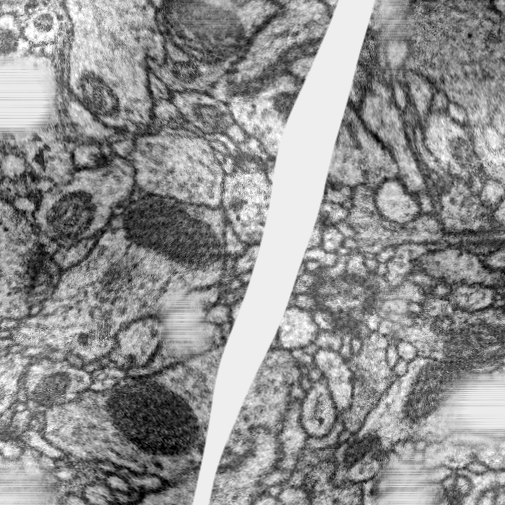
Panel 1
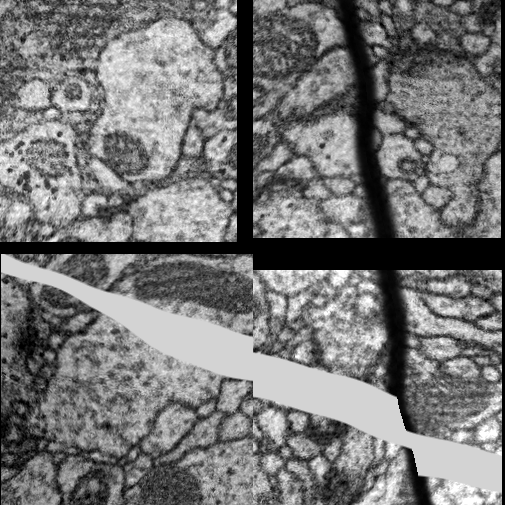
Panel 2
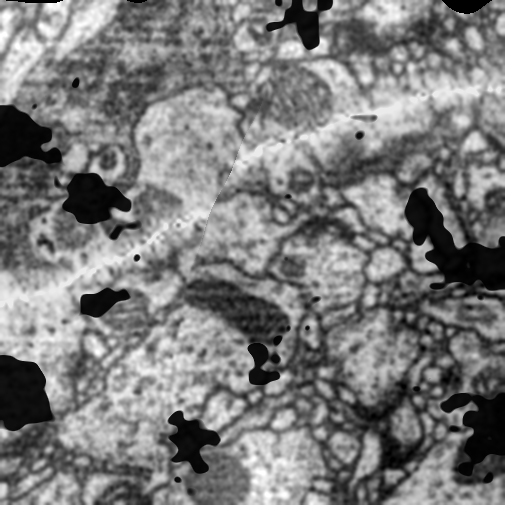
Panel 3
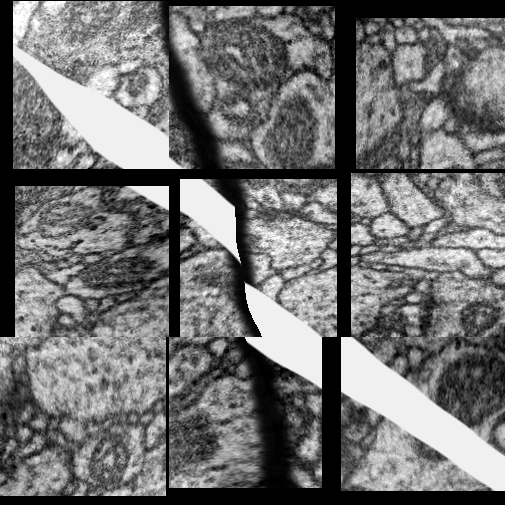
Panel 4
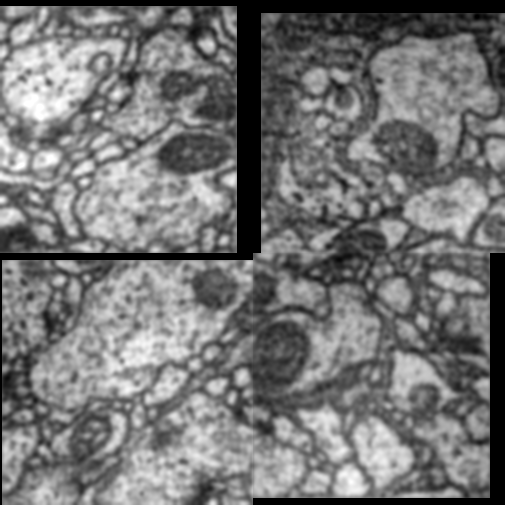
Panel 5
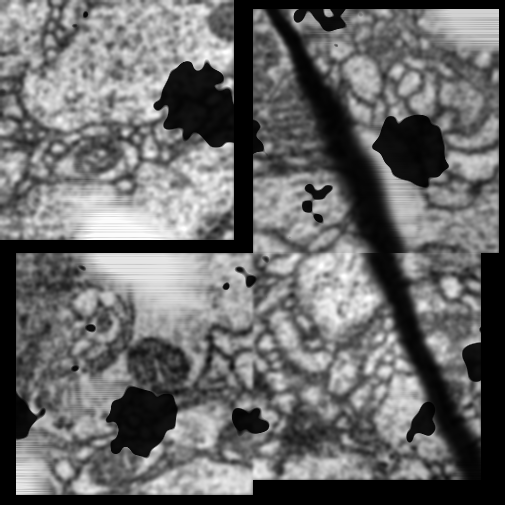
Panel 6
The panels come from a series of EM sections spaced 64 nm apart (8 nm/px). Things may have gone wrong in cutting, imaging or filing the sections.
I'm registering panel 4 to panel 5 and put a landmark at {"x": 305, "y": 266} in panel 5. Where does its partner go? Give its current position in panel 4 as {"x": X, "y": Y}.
{"x": 310, "y": 22}

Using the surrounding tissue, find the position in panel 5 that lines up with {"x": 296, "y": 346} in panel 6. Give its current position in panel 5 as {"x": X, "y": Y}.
{"x": 0, "y": 141}

